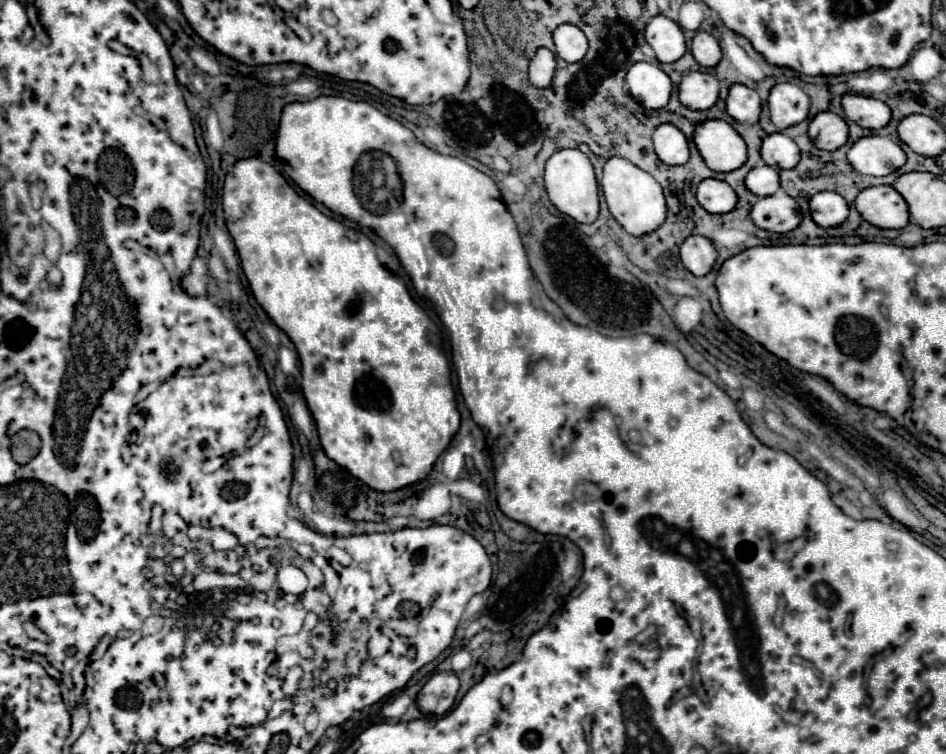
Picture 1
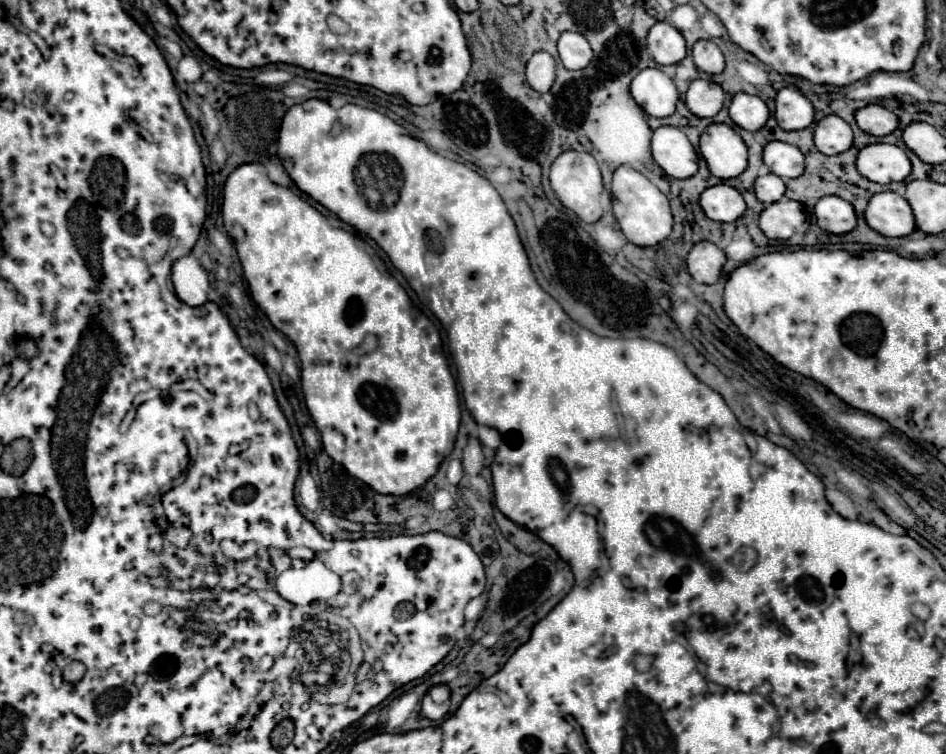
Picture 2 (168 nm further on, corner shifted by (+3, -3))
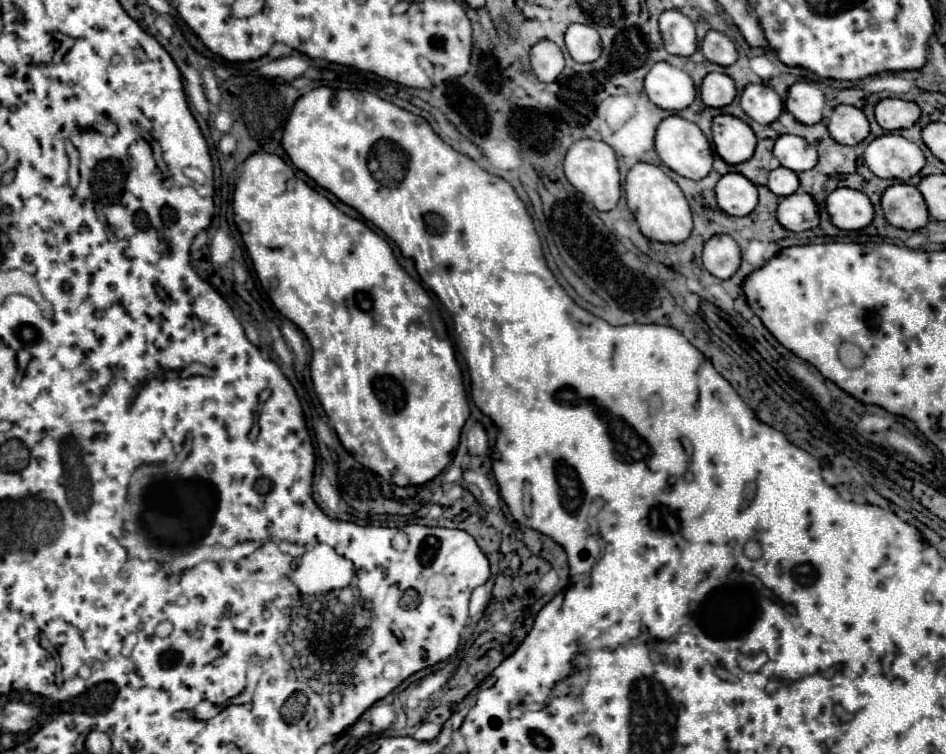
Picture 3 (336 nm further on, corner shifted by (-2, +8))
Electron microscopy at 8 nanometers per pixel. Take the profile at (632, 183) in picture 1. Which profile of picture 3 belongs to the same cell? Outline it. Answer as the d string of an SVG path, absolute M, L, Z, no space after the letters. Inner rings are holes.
M645 162L635 164L625 178L625 196L627 206L635 214L639 230L645 238L665 244L679 244L691 234L691 208L687 198L683 196L683 190L659 166Z

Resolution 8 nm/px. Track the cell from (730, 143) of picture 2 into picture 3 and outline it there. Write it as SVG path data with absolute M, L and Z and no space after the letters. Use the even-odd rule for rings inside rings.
M721 114L713 118L713 142L719 156L729 164L741 164L755 152L755 132L739 118Z

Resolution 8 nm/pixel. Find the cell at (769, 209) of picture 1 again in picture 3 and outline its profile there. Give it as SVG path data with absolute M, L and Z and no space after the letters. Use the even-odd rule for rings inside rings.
M795 192L779 200L777 220L783 228L791 232L811 230L819 224L819 208L815 200L807 196L807 192Z

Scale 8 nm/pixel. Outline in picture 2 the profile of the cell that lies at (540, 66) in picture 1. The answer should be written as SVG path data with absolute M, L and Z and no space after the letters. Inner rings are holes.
M536 51L526 65L526 77L534 91L548 93L556 77L556 65L552 55L546 51Z

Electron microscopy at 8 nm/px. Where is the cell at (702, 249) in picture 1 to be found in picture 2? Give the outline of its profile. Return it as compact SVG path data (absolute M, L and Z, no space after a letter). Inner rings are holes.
M710 241L696 243L690 249L690 255L686 259L688 271L694 277L696 283L716 283L720 277L720 269L726 261L726 255L722 249L718 249Z

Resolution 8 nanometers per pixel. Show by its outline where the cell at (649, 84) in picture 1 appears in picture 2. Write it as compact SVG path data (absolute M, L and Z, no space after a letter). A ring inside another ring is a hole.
M642 69L630 85L634 101L652 117L668 117L676 109L678 89L660 69Z

